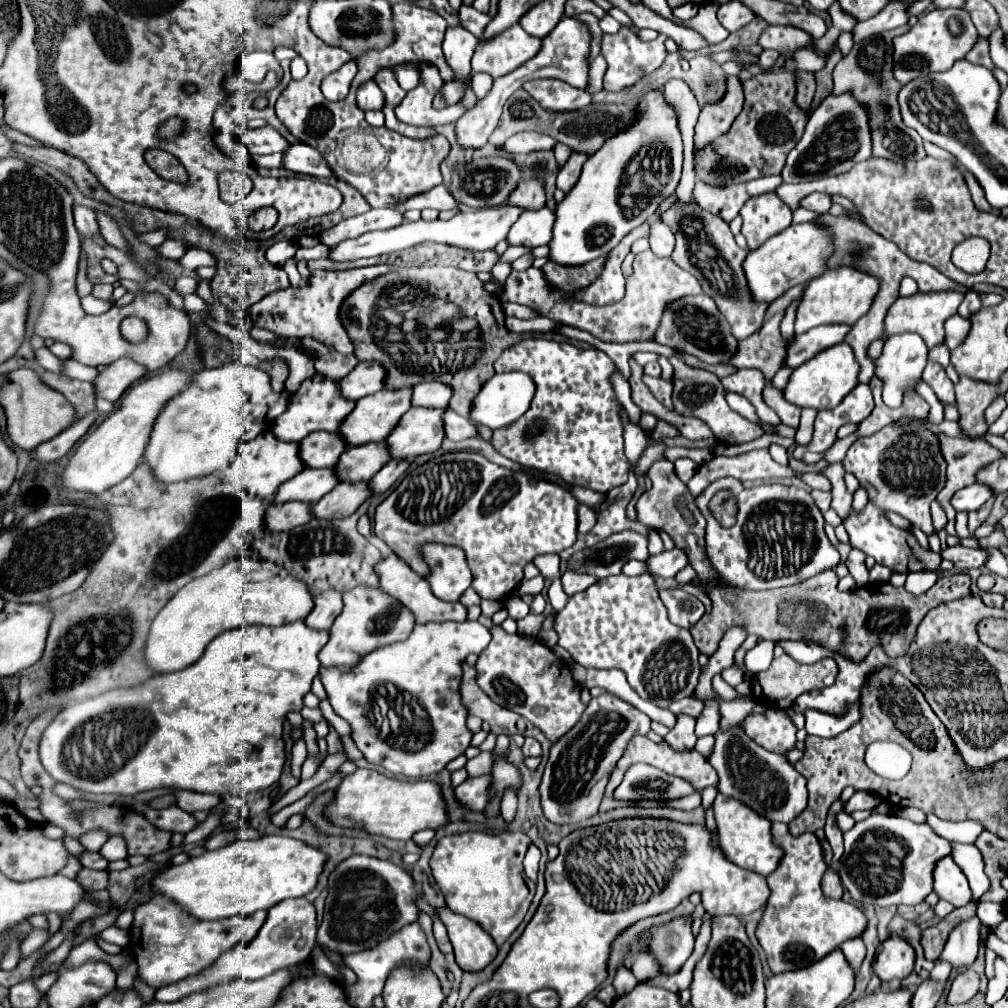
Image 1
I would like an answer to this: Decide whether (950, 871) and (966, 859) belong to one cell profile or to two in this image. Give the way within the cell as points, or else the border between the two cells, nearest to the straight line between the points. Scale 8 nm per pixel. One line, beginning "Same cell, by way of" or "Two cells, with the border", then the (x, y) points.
Two cells, with the border (951, 855), (956, 864), (960, 866), (964, 876), (968, 879), (974, 900)

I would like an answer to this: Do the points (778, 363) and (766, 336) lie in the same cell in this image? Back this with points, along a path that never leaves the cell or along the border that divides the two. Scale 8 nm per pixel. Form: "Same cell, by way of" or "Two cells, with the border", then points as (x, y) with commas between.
Same cell, by way of (772, 350)

